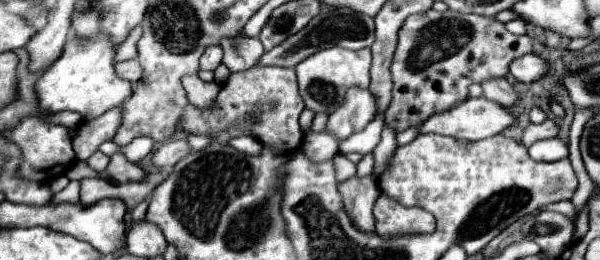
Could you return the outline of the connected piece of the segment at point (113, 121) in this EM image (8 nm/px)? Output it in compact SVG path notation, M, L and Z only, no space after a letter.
M110 109L102 117L96 117L92 121L84 121L76 133L74 133L74 153L76 161L88 161L92 153L98 151L98 147L104 141L110 141L120 125L120 109Z

